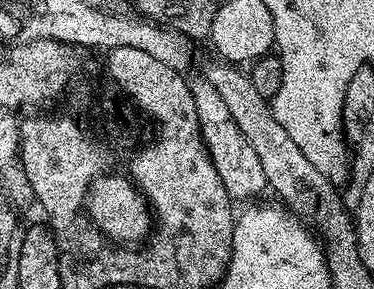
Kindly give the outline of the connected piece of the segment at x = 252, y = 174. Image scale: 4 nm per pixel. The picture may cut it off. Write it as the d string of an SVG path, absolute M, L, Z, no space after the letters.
M198 79L198 82L195 80L190 90L196 99L196 119L200 127L200 135L204 139L204 147L212 159L212 167L216 167L216 175L220 175L220 183L224 183L224 191L228 191L228 195L235 202L257 198L254 196L261 189L267 188L264 166L260 164L256 151L252 151L248 139L240 135L240 127L236 127L236 119L232 119L224 99L205 79Z

